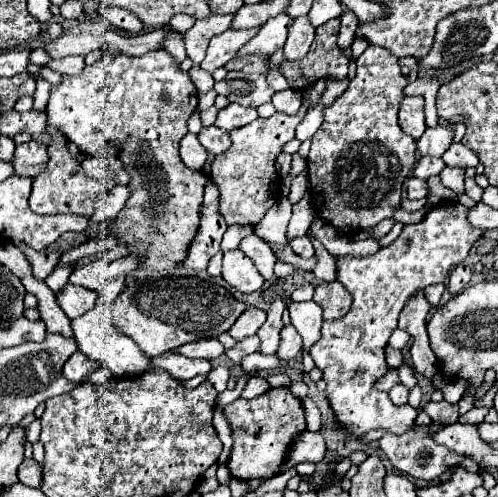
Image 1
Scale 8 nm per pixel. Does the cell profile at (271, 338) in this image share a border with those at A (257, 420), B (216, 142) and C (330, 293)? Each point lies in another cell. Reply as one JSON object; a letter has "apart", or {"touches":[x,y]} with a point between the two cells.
{"A":"apart","B":"apart","C":"apart"}

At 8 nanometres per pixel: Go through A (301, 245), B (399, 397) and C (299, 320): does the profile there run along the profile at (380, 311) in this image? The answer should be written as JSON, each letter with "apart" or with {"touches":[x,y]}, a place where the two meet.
{"A":"apart","B":{"touches":[393,401]},"C":{"touches":[320,338]}}

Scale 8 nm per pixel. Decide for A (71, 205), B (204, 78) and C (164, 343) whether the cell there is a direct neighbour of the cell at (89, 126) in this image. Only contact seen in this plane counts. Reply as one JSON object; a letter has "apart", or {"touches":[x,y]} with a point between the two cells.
{"A":{"touches":[59,130]},"B":{"touches":[193,83]},"C":{"touches":[166,275]}}

